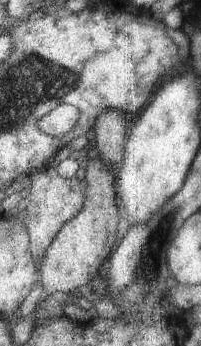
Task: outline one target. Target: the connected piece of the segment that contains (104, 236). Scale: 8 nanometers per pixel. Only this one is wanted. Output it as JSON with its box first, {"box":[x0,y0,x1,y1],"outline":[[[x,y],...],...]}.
{"box":[37,156,119,294],"outline":[[[94,156],[85,161],[88,162],[84,163],[84,170],[81,173],[86,181],[86,200],[83,207],[55,235],[41,261],[41,269],[37,269],[45,291],[51,294],[74,293],[75,289],[87,285],[99,273],[103,261],[109,261],[111,247],[115,245],[115,233],[119,225],[115,207],[115,179],[104,161],[98,161]]]}

